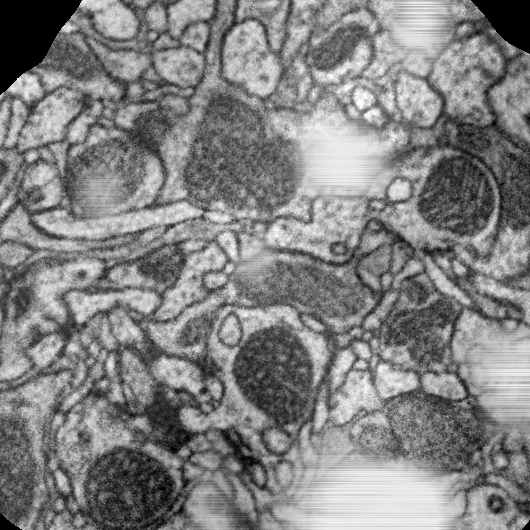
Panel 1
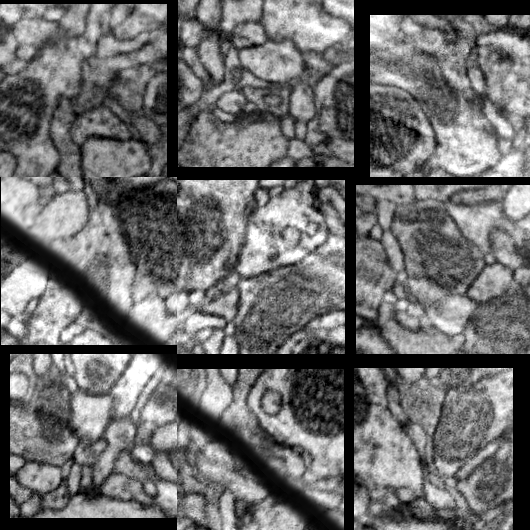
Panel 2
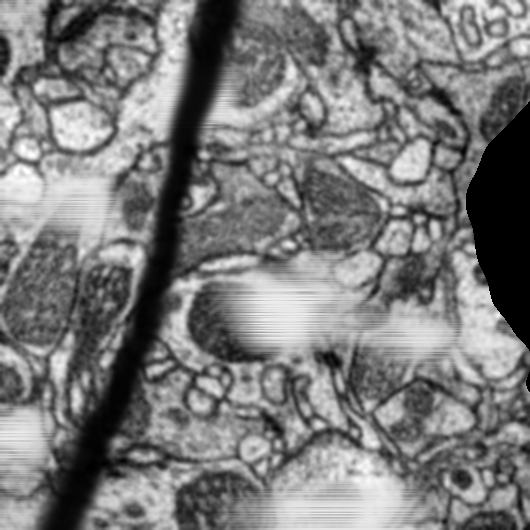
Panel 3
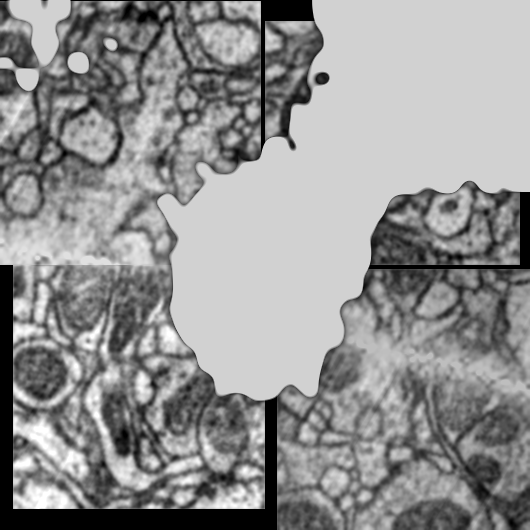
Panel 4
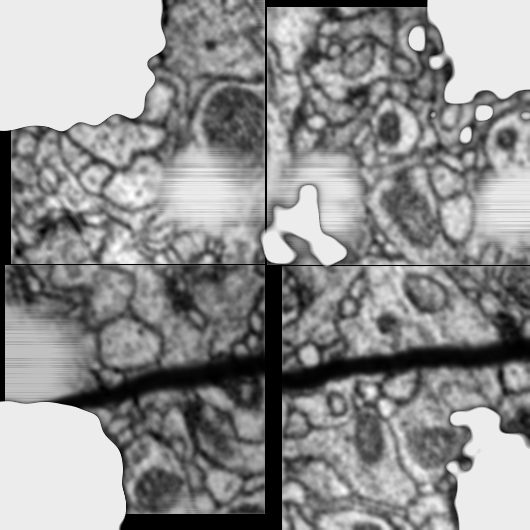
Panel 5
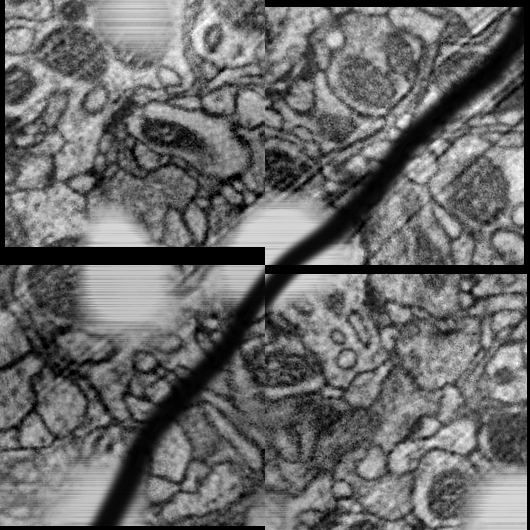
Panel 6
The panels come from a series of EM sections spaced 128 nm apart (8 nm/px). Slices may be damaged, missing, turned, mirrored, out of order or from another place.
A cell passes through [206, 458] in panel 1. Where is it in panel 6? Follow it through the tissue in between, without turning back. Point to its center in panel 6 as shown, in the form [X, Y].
[421, 169]

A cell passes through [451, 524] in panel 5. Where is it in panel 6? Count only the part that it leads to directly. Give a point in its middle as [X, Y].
[507, 318]

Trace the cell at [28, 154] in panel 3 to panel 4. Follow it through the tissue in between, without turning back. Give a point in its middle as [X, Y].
[51, 152]

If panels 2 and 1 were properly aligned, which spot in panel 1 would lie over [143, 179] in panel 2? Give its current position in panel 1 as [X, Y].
[246, 96]

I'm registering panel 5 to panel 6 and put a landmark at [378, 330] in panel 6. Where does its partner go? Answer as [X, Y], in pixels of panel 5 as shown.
[361, 409]

